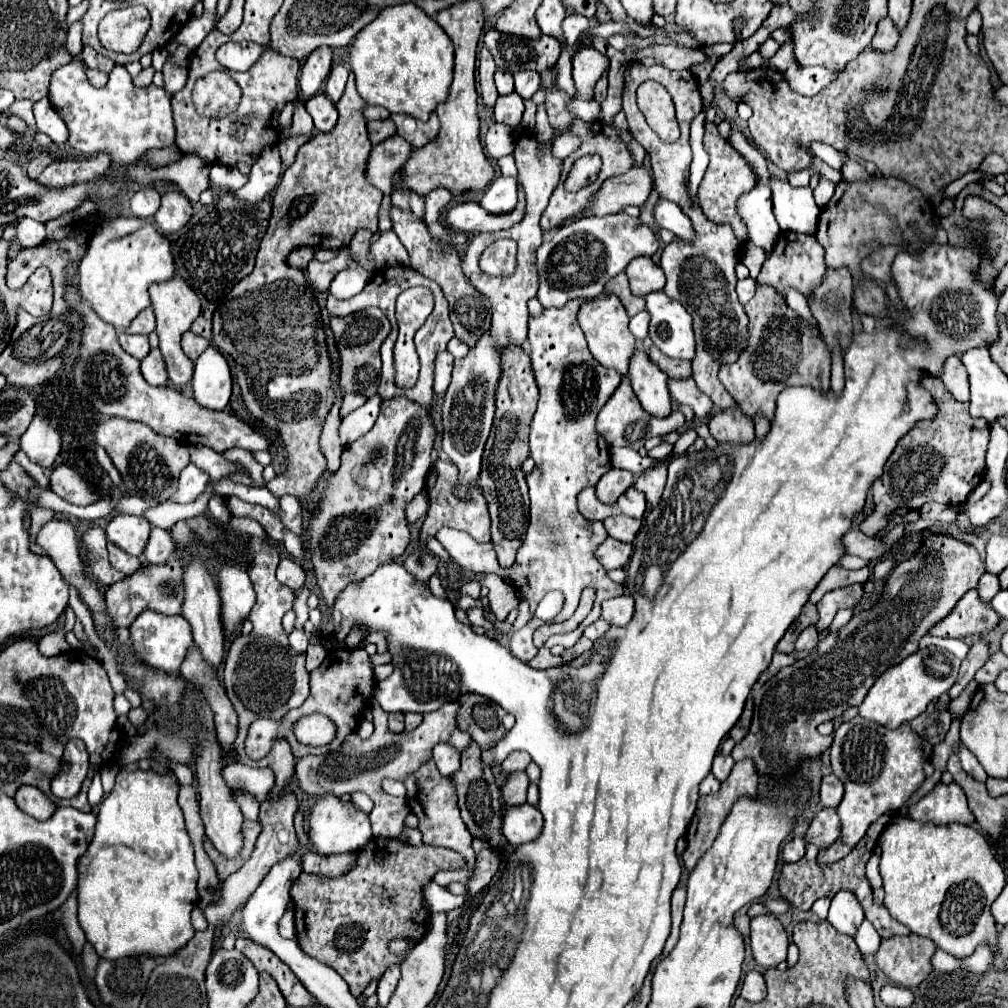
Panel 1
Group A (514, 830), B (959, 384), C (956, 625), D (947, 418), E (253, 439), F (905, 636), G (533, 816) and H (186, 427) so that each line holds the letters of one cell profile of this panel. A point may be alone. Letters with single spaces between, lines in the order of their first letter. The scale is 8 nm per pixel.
A G
B
C
D
E H
F

